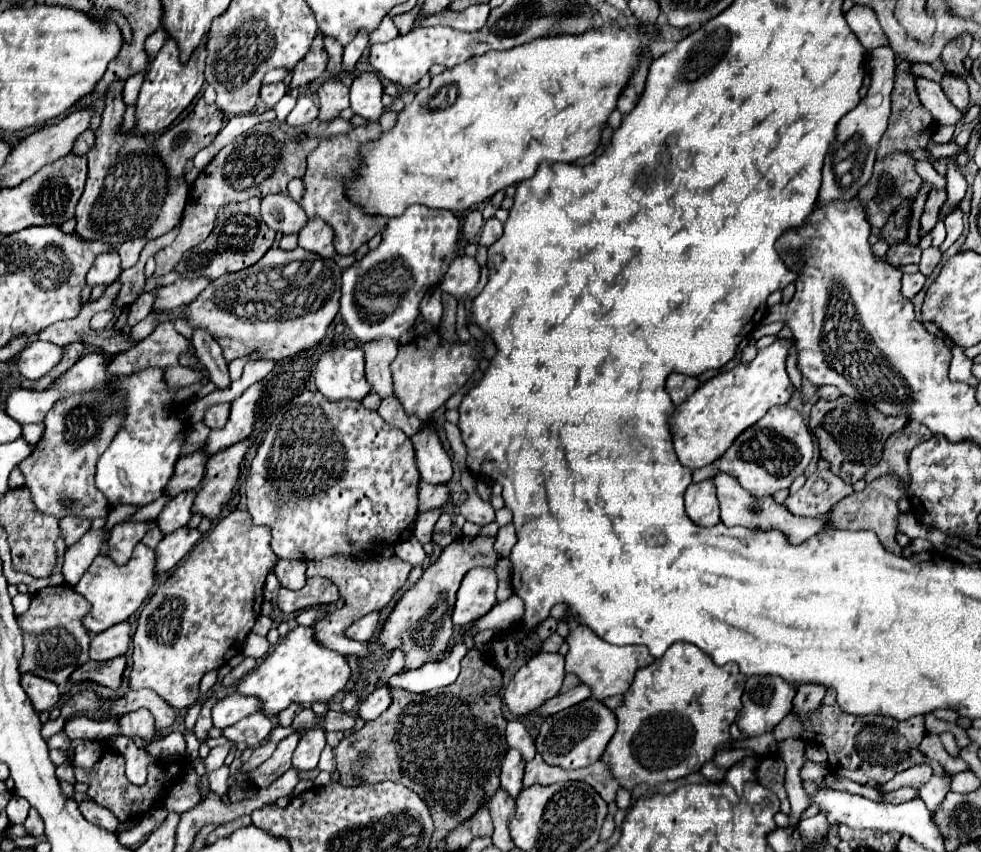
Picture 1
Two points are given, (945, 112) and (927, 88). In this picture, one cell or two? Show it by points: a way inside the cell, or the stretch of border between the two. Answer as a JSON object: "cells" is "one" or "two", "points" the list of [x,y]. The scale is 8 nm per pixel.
{"cells":"one","points":[[933,103]]}

